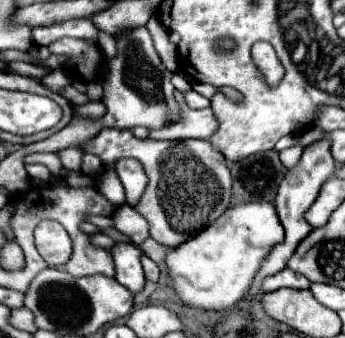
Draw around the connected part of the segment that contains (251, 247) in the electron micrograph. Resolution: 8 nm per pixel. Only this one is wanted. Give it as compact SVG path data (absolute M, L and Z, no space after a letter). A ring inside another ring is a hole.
M253 200L249 204L239 204L235 208L229 208L217 222L213 222L209 228L199 232L195 238L189 238L185 244L173 248L165 256L167 272L171 278L171 288L181 298L185 306L199 308L199 310L225 310L235 306L245 292L251 288L251 282L261 268L261 260L269 254L273 244L283 240L283 226L273 210L273 204L265 200Z

